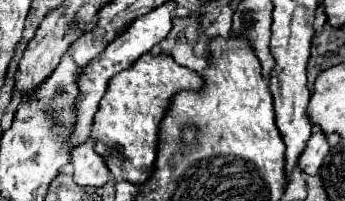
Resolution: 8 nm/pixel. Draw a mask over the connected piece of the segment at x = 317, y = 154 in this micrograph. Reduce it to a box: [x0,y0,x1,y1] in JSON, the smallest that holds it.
[299,132,329,176]

